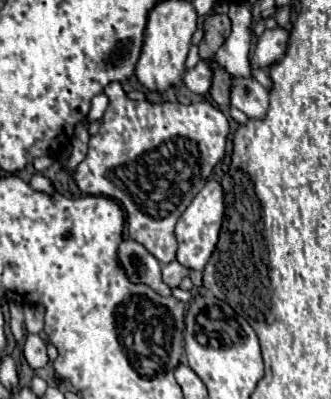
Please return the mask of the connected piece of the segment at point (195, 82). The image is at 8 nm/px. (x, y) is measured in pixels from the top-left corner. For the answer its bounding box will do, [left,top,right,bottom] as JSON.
[183,60,211,94]

